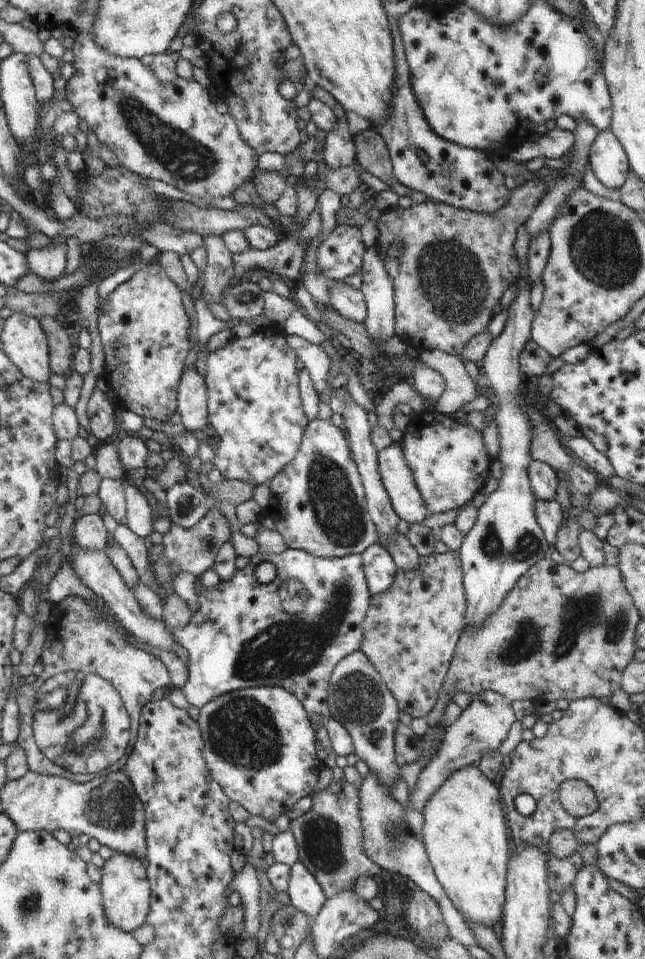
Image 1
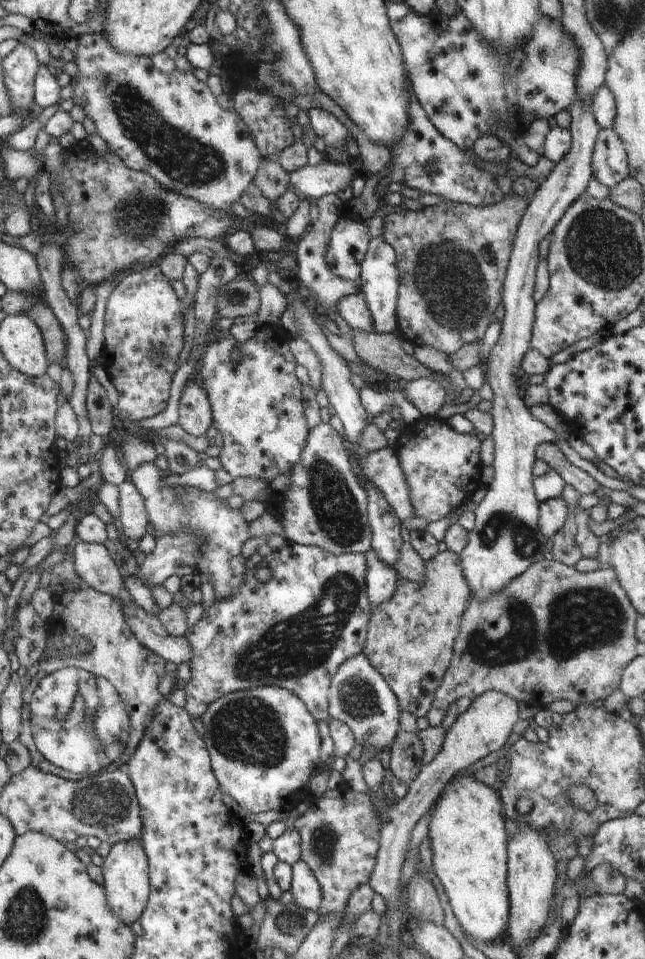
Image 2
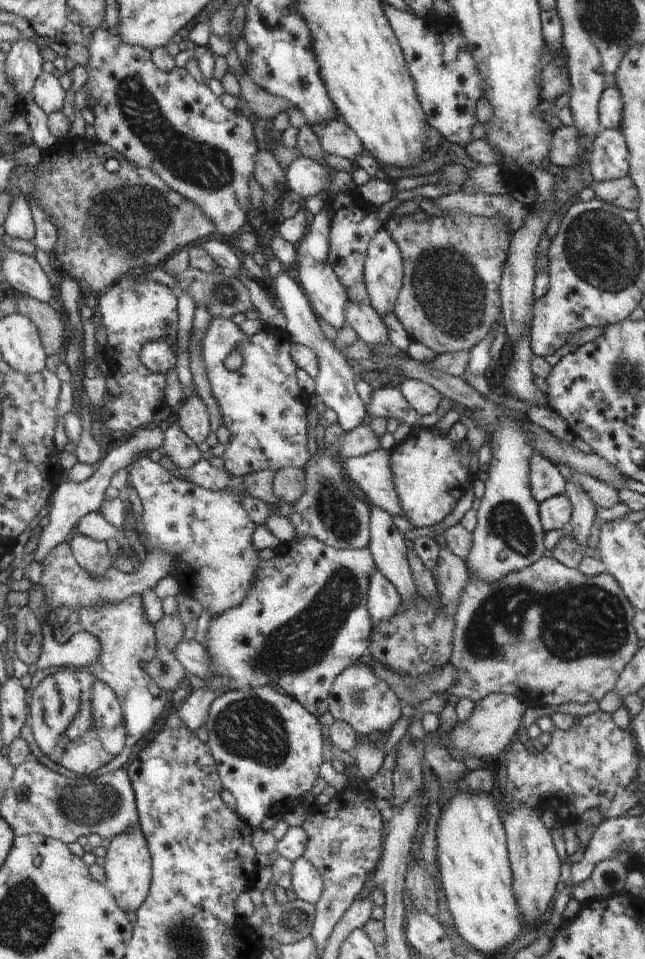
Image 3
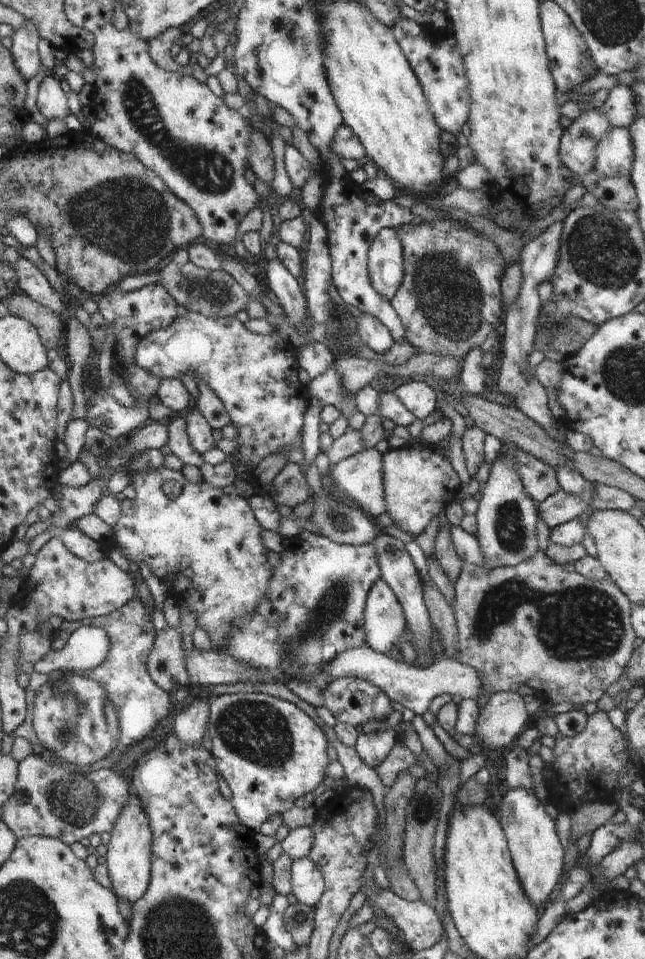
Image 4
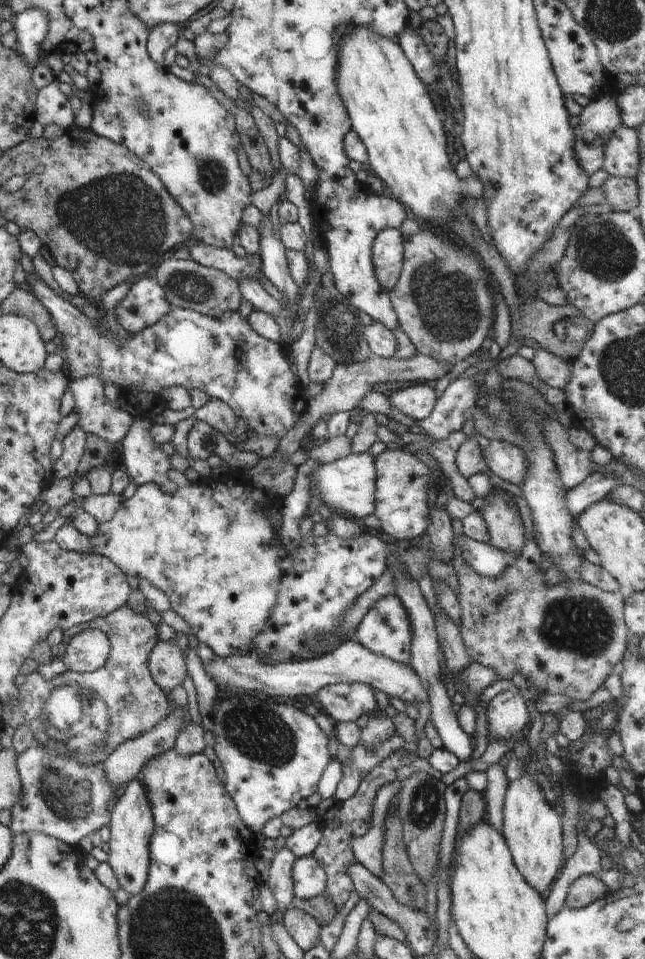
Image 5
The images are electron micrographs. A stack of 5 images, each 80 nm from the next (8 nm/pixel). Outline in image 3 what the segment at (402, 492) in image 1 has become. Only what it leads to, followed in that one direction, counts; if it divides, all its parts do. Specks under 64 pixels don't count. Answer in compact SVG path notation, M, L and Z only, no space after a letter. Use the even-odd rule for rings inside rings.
M378 449L359 457L342 459L344 476L349 480L361 496L370 504L384 509L394 516L403 516L401 502L395 489L393 472L391 469L391 452L388 449Z

